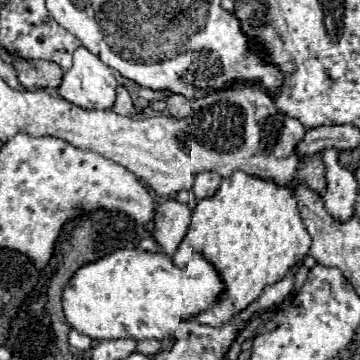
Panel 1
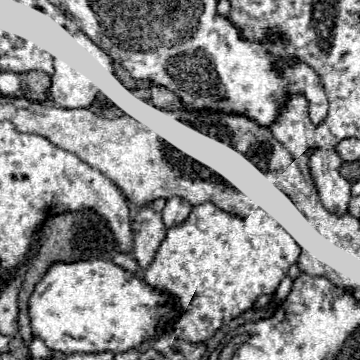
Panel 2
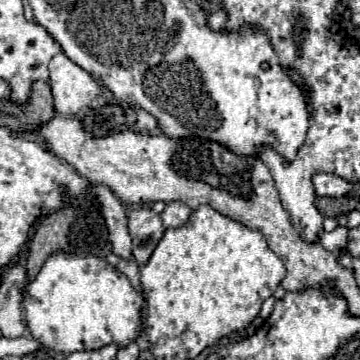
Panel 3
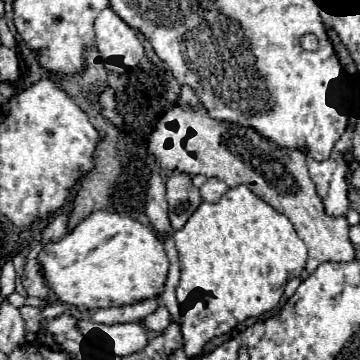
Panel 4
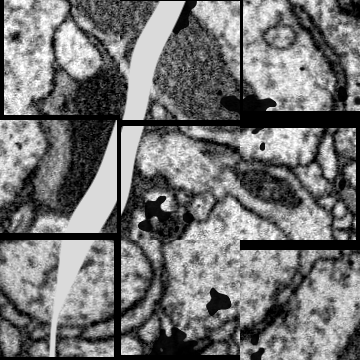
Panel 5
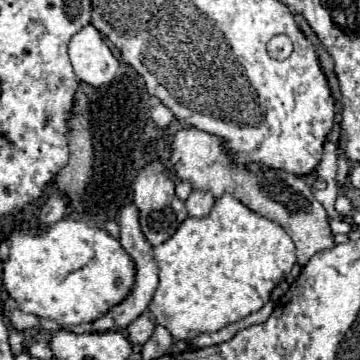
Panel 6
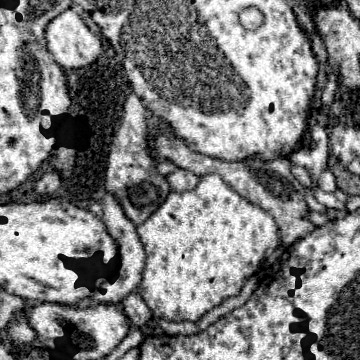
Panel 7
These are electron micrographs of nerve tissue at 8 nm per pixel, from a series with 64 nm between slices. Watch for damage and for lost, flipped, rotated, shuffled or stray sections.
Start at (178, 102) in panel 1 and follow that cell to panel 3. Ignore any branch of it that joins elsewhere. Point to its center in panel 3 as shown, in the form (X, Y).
(146, 124)

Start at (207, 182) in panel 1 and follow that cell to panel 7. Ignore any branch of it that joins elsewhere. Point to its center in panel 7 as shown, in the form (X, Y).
(181, 181)

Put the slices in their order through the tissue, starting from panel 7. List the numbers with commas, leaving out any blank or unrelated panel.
7, 6, 5, 4, 3, 2, 1

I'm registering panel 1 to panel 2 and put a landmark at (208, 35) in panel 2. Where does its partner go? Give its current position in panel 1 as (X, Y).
(216, 25)

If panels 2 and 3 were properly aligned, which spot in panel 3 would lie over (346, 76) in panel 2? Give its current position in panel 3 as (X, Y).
(322, 92)

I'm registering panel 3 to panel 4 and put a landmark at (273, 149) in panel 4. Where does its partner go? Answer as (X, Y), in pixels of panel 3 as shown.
(235, 168)

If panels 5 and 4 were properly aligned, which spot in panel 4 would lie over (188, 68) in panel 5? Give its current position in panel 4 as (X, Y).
(218, 55)

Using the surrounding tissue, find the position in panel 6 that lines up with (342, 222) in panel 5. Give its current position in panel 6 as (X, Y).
(344, 217)

